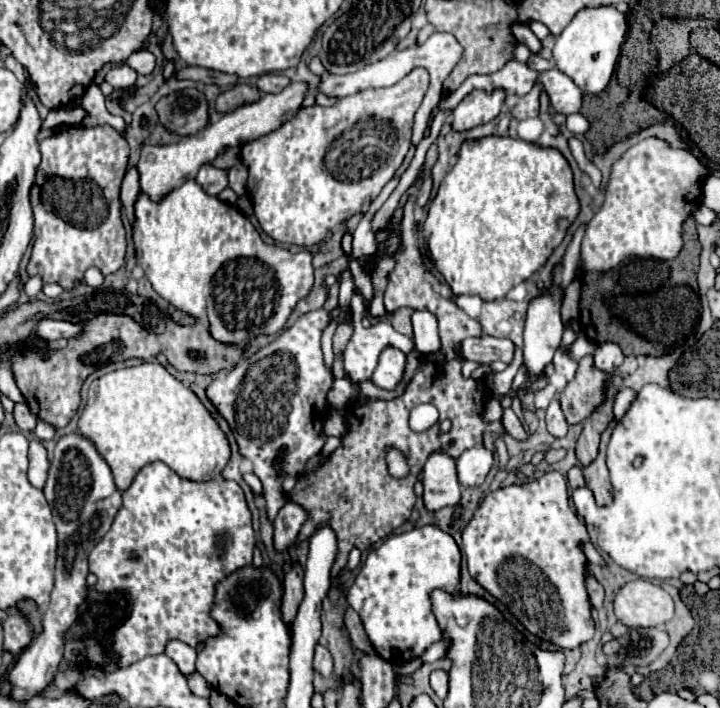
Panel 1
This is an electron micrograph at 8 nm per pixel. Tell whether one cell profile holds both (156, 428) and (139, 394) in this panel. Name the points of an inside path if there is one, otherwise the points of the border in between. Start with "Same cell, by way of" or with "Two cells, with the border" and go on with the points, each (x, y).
Same cell, by way of (154, 429)

